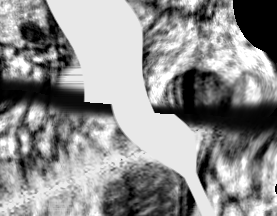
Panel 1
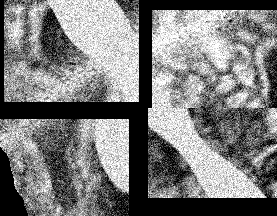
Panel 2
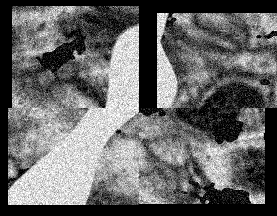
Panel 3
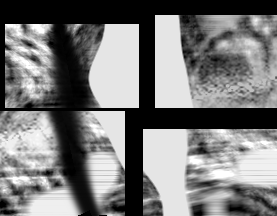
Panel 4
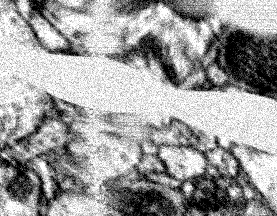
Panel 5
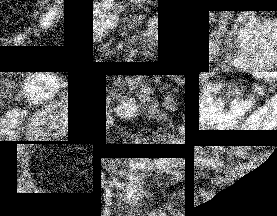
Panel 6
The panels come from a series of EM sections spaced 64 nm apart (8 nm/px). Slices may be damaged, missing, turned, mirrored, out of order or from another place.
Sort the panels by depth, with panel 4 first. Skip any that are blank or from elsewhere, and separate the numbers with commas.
4, 1, 2, 5, 3, 6

